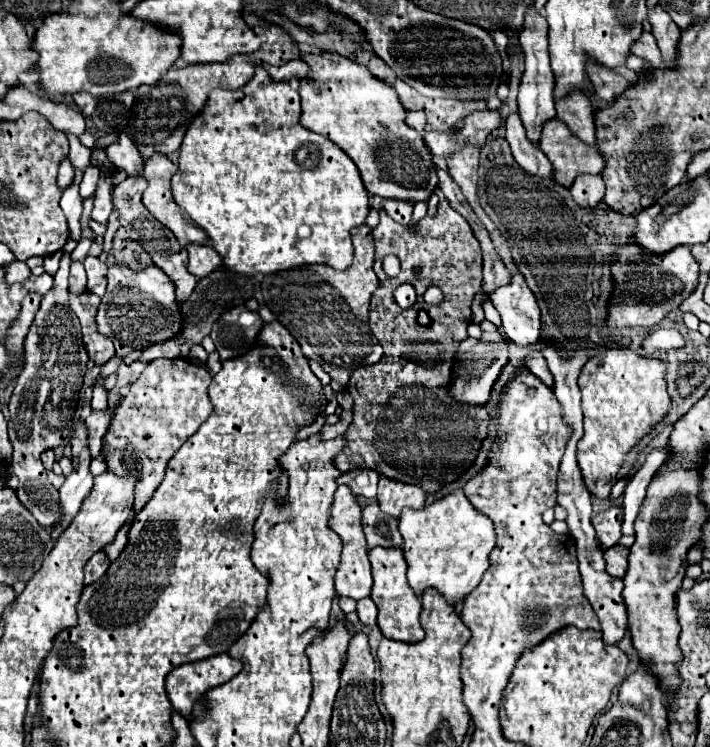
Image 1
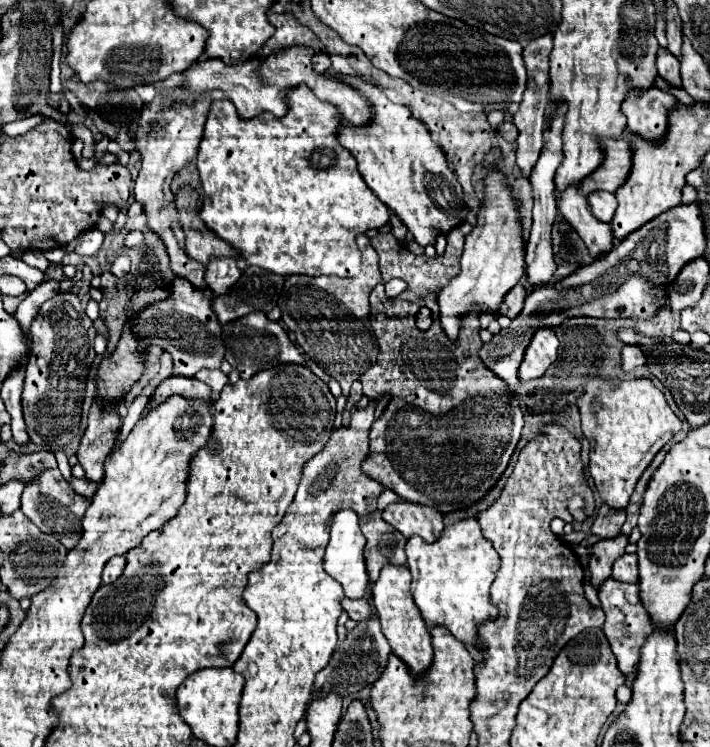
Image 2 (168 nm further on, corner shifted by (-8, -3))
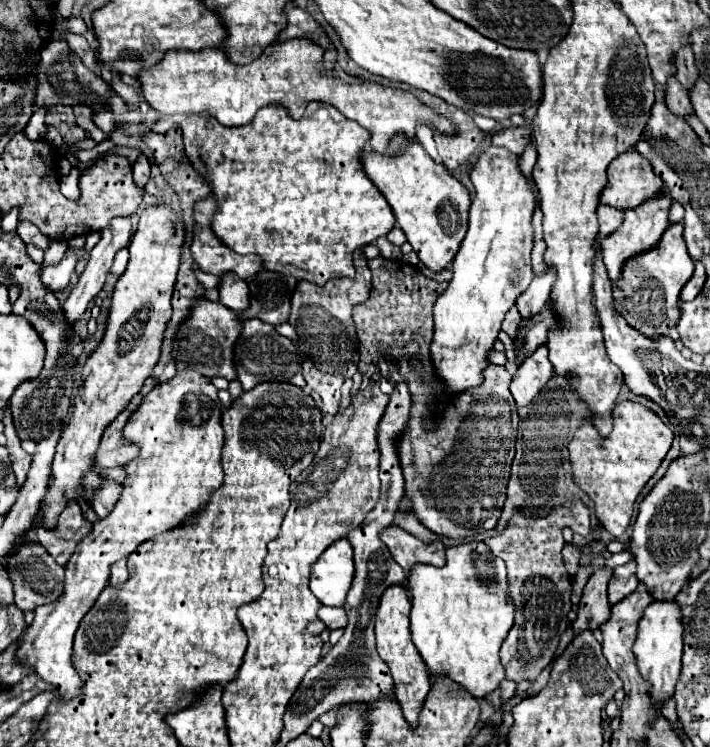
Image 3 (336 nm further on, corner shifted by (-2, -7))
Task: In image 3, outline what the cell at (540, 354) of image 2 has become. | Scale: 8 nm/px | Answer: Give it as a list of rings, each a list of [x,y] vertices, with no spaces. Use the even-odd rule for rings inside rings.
[[[539,347],[529,359],[525,359],[511,381],[511,395],[517,403],[517,407],[529,405],[541,389],[547,385],[547,381],[553,377],[553,367],[547,357],[547,347]]]

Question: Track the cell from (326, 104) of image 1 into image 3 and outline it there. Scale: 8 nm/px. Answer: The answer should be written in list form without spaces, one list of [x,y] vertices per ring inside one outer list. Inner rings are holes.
[[[399,135],[391,141],[391,147],[399,149],[401,155],[377,155],[377,159],[365,157],[365,173],[389,201],[399,227],[403,229],[413,251],[419,255],[421,263],[433,273],[439,273],[453,261],[465,237],[467,213],[471,205],[469,191],[443,165],[437,165],[421,143],[407,143]]]

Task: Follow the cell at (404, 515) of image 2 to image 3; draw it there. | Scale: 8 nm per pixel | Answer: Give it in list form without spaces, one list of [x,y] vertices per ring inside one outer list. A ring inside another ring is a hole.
[[[389,525],[387,529],[383,529],[381,541],[387,545],[389,553],[405,569],[405,573],[409,573],[411,567],[417,563],[427,563],[435,567],[445,565],[445,545],[443,543],[427,545],[397,525]]]

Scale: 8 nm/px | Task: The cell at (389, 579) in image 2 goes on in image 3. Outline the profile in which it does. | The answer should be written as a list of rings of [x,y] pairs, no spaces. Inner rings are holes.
[[[401,585],[389,587],[379,601],[375,635],[377,635],[379,657],[389,665],[393,685],[395,685],[395,695],[397,695],[397,701],[403,709],[403,717],[407,719],[407,723],[411,727],[417,727],[419,711],[425,703],[429,689],[431,689],[431,679],[425,673],[423,659],[417,655],[417,649],[413,647],[413,641],[409,639],[409,603],[411,603],[409,595],[407,595],[407,591],[401,589]]]

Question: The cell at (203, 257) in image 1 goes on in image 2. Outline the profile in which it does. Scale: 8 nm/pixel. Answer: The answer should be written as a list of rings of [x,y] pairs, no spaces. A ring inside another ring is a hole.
[[[212,257],[205,269],[205,283],[213,295],[227,293],[241,277],[237,261],[233,257]]]

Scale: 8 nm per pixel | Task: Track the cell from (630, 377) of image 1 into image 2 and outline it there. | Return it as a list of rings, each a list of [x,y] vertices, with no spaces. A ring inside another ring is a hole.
[[[591,377],[585,393],[577,399],[583,435],[591,441],[589,473],[601,499],[613,509],[625,509],[637,479],[655,453],[681,429],[681,419],[667,405],[663,391],[651,379],[603,379]]]

